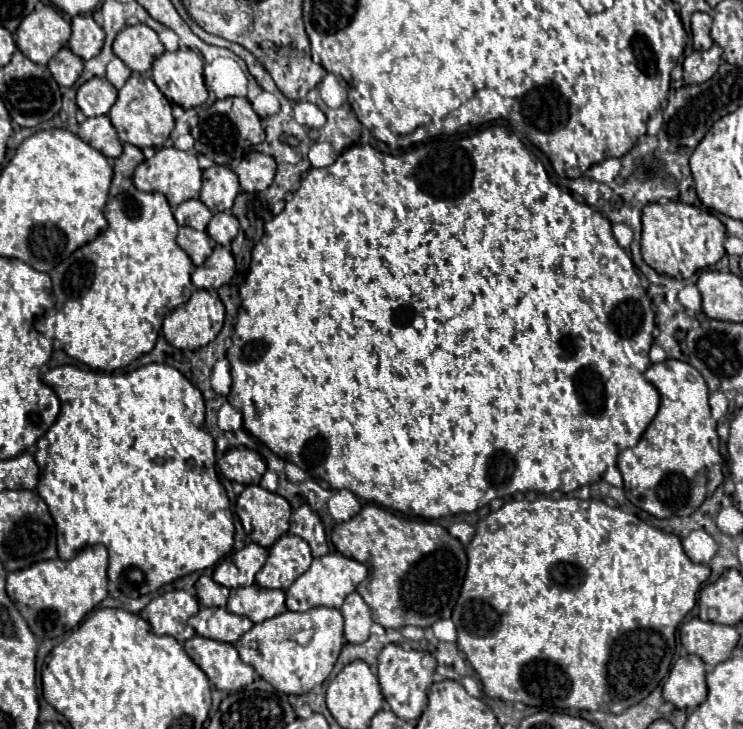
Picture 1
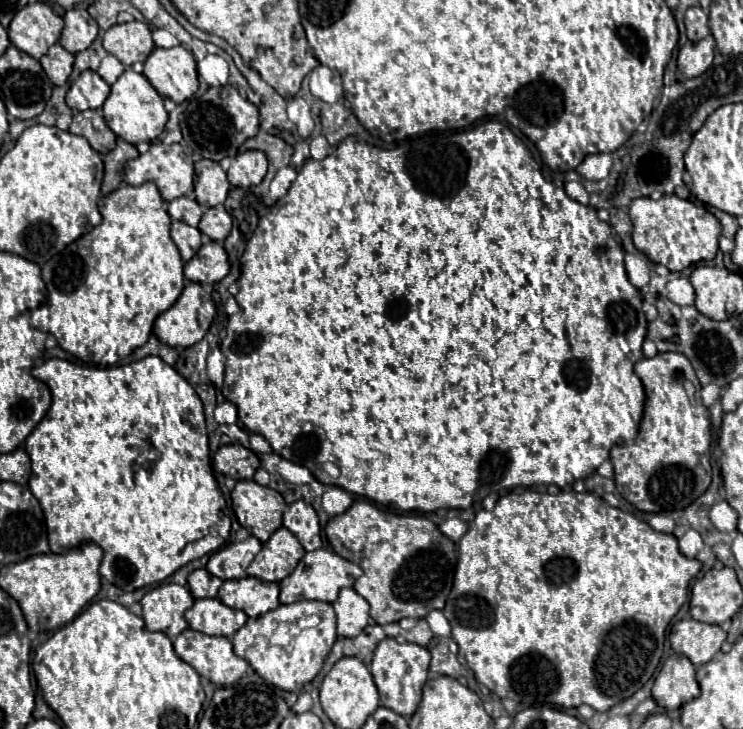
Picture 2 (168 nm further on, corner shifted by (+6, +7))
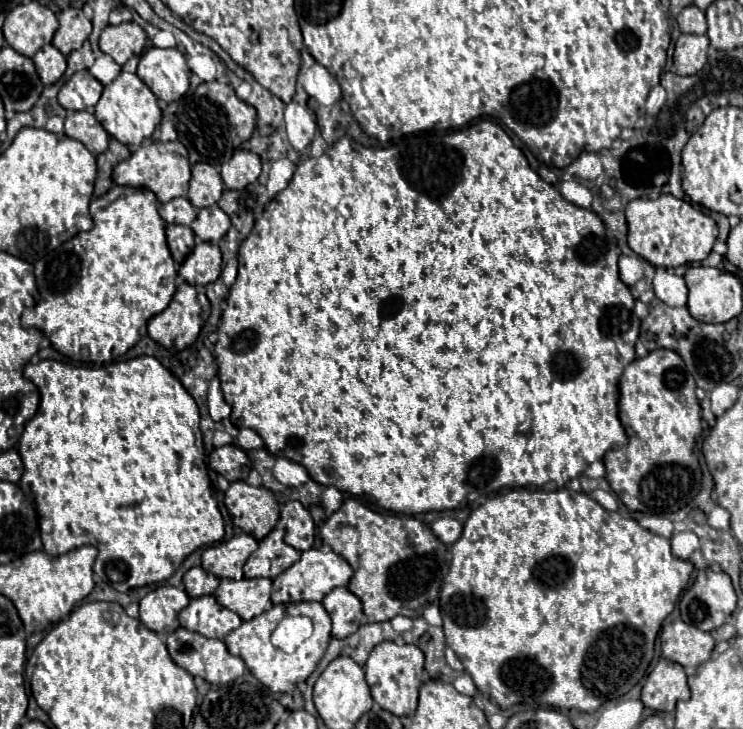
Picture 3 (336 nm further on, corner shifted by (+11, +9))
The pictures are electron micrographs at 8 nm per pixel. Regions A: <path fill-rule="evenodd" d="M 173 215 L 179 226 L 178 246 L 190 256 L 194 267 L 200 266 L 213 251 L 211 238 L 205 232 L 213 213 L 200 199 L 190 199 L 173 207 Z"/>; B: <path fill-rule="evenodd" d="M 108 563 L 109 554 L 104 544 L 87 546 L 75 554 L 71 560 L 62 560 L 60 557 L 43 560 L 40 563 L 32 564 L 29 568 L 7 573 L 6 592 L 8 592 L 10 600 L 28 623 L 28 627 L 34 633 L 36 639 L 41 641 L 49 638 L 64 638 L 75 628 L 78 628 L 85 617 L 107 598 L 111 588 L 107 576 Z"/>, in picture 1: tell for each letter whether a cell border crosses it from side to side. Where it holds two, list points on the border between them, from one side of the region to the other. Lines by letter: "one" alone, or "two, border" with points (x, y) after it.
A: two, border (179, 227), (181, 225), (188, 225), (204, 231)
B: one

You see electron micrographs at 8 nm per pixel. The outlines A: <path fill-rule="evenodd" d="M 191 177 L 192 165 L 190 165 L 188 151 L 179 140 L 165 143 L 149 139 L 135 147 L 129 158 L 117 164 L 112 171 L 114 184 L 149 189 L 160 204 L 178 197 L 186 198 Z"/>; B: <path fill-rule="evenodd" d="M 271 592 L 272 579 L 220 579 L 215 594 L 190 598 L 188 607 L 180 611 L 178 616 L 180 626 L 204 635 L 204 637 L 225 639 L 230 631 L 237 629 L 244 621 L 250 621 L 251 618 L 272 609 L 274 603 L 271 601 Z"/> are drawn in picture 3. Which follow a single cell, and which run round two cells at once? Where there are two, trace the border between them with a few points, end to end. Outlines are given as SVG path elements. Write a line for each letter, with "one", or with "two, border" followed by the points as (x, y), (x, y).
A: one
B: two, border (214, 594), (213, 596), (222, 606), (232, 610), (243, 621)

